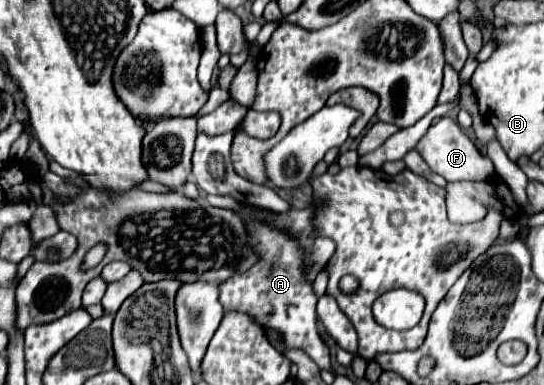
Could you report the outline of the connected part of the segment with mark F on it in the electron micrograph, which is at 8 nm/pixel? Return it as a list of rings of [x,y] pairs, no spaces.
[[[443,116],[437,124],[433,124],[427,134],[417,142],[417,152],[421,158],[429,164],[429,168],[437,174],[441,174],[447,182],[459,182],[459,180],[477,180],[477,182],[487,182],[493,178],[493,162],[483,156],[477,146],[467,138],[465,130],[451,118]]]

